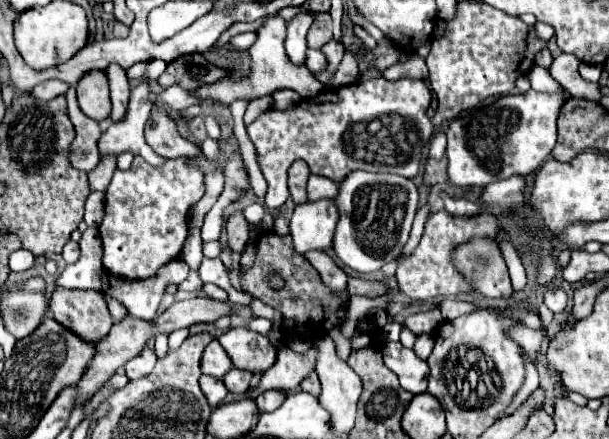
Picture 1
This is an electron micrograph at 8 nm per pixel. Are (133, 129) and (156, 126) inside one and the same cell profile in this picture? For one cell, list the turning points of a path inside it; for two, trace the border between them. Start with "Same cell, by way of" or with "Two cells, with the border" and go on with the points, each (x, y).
Two cells, with the border (152, 105), (151, 118), (148, 118), (147, 125), (145, 125), (144, 136), (147, 143), (155, 150), (155, 153), (167, 157), (168, 160)

